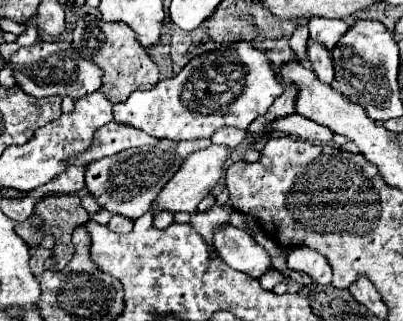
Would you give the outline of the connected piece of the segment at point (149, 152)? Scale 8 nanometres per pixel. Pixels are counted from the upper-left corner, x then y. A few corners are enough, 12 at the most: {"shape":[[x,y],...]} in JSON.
{"shape":[[210,139],[128,149],[86,167],[100,207],[138,219]]}

